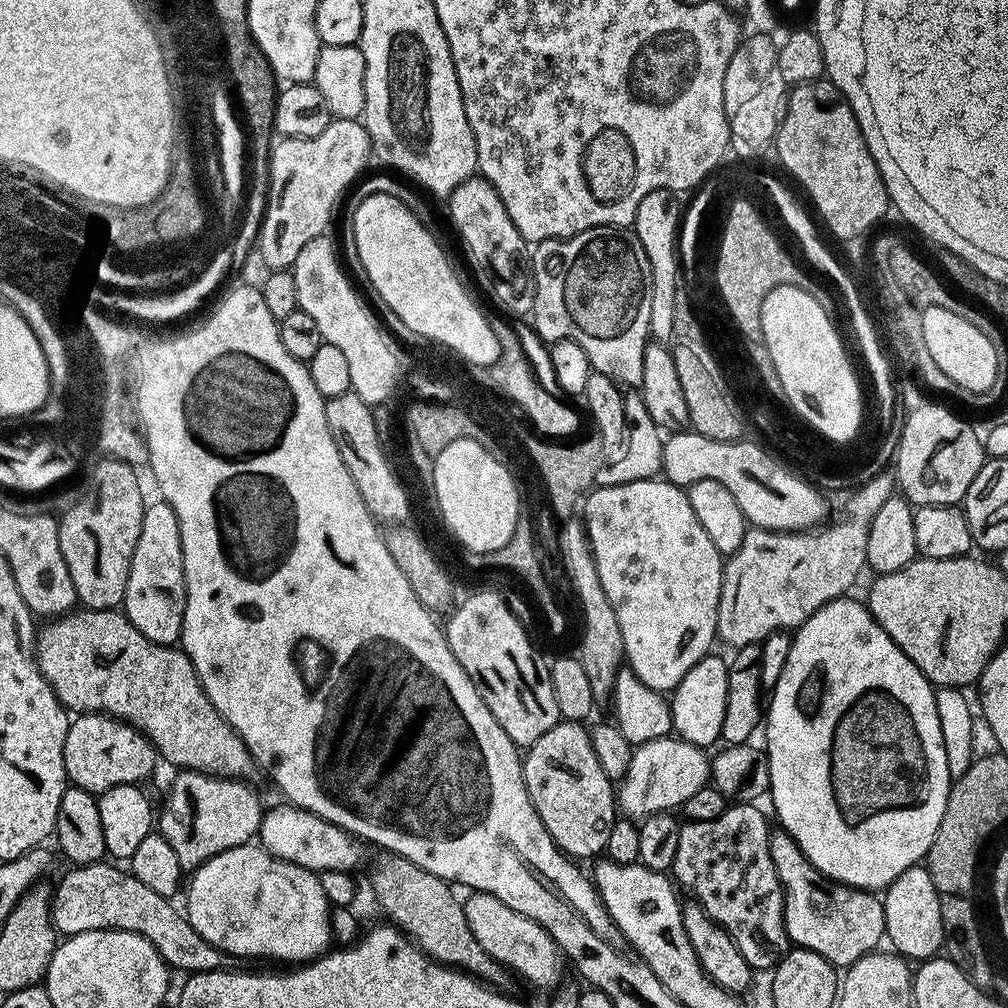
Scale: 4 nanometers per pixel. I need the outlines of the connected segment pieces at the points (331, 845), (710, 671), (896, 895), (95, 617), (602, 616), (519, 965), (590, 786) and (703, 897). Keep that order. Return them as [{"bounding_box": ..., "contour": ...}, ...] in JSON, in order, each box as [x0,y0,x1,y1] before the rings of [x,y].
[{"bounding_box":[258,802,364,874],"contour":[[[287,802],[281,804],[281,808],[270,809],[269,807],[263,813],[263,821],[258,833],[263,847],[268,849],[271,856],[276,856],[279,860],[286,862],[294,862],[317,874],[351,873],[359,866],[364,852],[360,849],[361,841],[352,833],[344,831],[336,824],[331,824],[326,818],[308,812],[304,808],[295,807]]]},{"bounding_box":[671,654,729,750],"contour":[[[717,654],[703,656],[678,682],[671,693],[672,726],[679,739],[690,742],[705,750],[711,749],[712,743],[720,740],[722,718],[726,718],[726,690],[728,689],[729,661]]]},{"bounding_box":[883,866,945,962],"contour":[[[924,866],[907,868],[902,874],[898,874],[898,878],[894,878],[892,884],[883,889],[884,931],[887,943],[892,943],[891,947],[909,961],[923,962],[933,959],[945,947],[939,910],[940,896],[941,892],[934,886],[927,867]]]},{"bounding_box":[36,608,254,778],"contour":[[[97,608],[95,610],[73,610],[59,618],[52,618],[47,621],[44,629],[39,629],[36,637],[36,661],[40,667],[40,674],[46,678],[46,682],[54,690],[54,694],[65,709],[71,710],[76,714],[107,714],[115,716],[117,720],[123,720],[137,728],[148,737],[152,747],[156,749],[161,757],[164,756],[173,764],[176,770],[188,769],[194,772],[203,772],[208,776],[248,778],[254,769],[254,761],[248,753],[248,747],[245,746],[243,738],[228,725],[222,714],[210,702],[202,682],[198,678],[195,666],[184,651],[179,647],[169,646],[167,644],[154,644],[147,640],[142,633],[129,622],[128,617],[123,611],[113,610],[111,608]]]},{"bounding_box":[560,518,626,706],"contour":[[[572,518],[565,524],[568,525],[560,532],[560,564],[576,591],[576,600],[580,603],[581,614],[584,615],[584,633],[580,636],[578,659],[582,662],[582,670],[586,670],[586,678],[590,681],[590,690],[594,690],[597,705],[603,706],[611,701],[616,690],[616,676],[622,671],[626,660],[622,630],[618,626],[614,606],[610,598],[606,598],[606,590],[602,590],[602,578],[598,578],[598,566],[594,562],[594,554],[583,523]]]},{"bounding_box":[463,891,566,990],"contour":[[[473,891],[469,896],[472,897],[463,901],[466,922],[470,922],[470,930],[474,930],[474,938],[478,938],[482,950],[486,950],[486,954],[490,954],[490,958],[494,958],[504,965],[509,973],[516,975],[517,972],[526,983],[533,984],[536,988],[555,990],[560,987],[566,976],[564,975],[566,960],[547,930],[538,926],[538,922],[526,918],[526,914],[518,914],[518,910],[510,910],[510,906],[506,906],[506,902],[502,902],[497,896],[492,896],[488,892]]]},{"bounding_box":[522,719,618,858],"contour":[[[561,719],[559,724],[546,730],[546,734],[538,738],[538,742],[527,745],[522,756],[524,781],[534,810],[538,818],[542,818],[556,847],[569,858],[599,857],[610,842],[611,831],[618,819],[618,796],[614,791],[614,782],[606,774],[606,770],[602,770],[602,762],[598,762],[598,754],[594,752],[589,729],[584,727],[583,723]]]},{"bounding_box":[670,802,790,970],"contour":[[[736,802],[720,817],[710,818],[710,822],[681,823],[678,852],[670,872],[675,883],[692,895],[689,897],[703,908],[704,913],[730,934],[752,969],[772,970],[788,952],[790,941],[784,925],[784,892],[780,888],[778,870],[774,870],[774,858],[770,856],[772,832],[767,818],[756,807],[752,802]]]}]

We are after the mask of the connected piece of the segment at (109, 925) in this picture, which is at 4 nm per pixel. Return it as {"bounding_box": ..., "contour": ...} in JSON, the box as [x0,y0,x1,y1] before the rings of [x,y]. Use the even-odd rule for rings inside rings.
{"bounding_box":[51,860,233,972],"contour":[[[103,860],[67,869],[68,872],[53,887],[51,920],[57,933],[65,937],[76,936],[90,930],[118,929],[120,932],[137,933],[158,950],[171,969],[194,972],[219,971],[233,965],[233,957],[220,952],[192,926],[187,917],[174,908],[169,897],[154,892],[131,871]]]}

